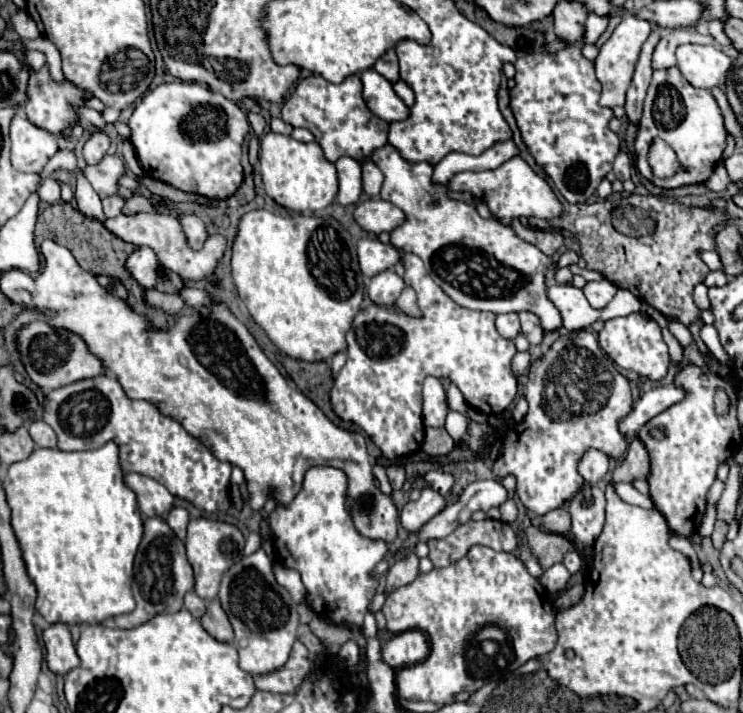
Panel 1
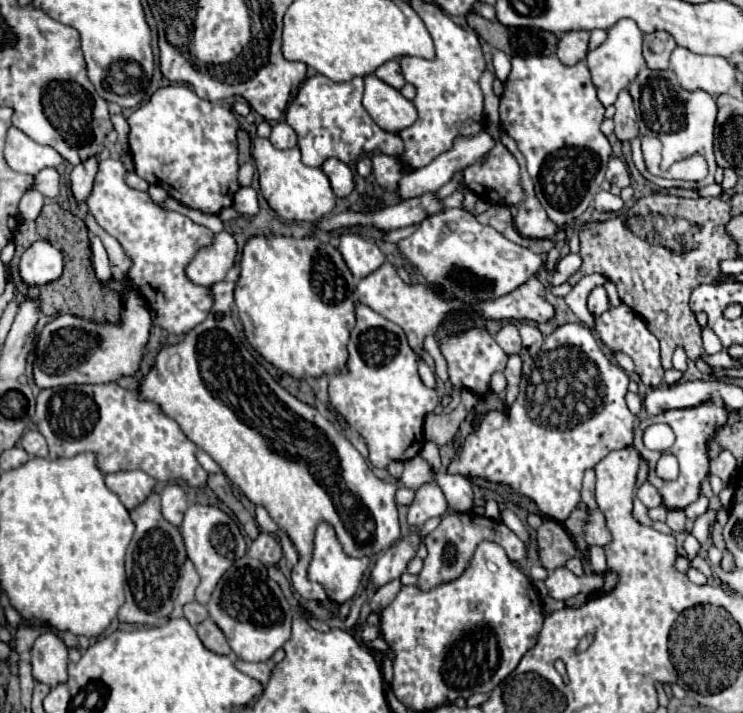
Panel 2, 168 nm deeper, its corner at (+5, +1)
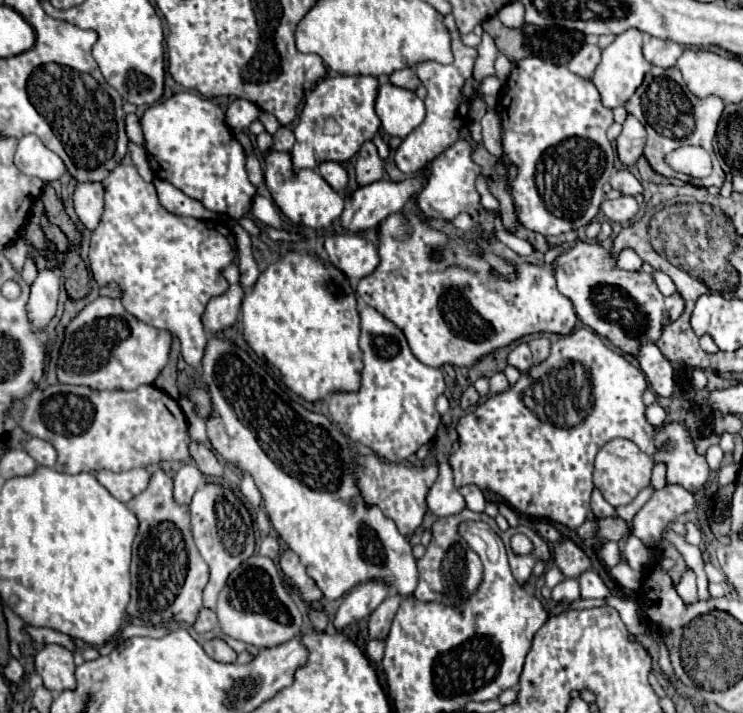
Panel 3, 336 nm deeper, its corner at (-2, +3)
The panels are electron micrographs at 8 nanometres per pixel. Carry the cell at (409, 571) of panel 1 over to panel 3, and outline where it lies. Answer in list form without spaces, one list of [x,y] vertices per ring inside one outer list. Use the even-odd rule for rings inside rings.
[[[392,592],[372,614],[370,614],[370,622],[368,622],[368,632],[370,632],[370,638],[380,638],[384,640],[390,632],[390,624],[392,624],[392,618],[400,606],[400,600],[402,596]]]

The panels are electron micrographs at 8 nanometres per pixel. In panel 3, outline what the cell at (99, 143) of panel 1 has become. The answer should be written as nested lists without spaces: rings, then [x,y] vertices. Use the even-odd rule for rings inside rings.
[[[78,182],[74,190],[74,210],[80,222],[94,230],[104,208],[104,188],[100,182]]]

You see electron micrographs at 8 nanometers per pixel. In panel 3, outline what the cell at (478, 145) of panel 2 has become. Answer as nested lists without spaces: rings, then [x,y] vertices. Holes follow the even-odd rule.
[[[416,174],[412,178],[404,178],[400,182],[392,182],[392,180],[378,180],[378,182],[372,182],[372,184],[366,184],[362,188],[358,188],[350,200],[346,202],[346,208],[342,212],[342,226],[346,230],[368,230],[368,228],[374,228],[378,226],[382,220],[386,220],[390,214],[394,212],[400,212],[404,208],[404,204],[428,182],[428,174]]]

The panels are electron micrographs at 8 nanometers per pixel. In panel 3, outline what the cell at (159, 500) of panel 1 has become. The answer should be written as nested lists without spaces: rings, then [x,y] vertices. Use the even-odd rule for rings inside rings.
[[[134,468],[126,472],[110,472],[110,470],[100,470],[96,474],[100,484],[120,502],[128,502],[130,498],[138,496],[144,492],[144,488],[150,482],[150,472],[146,468]]]

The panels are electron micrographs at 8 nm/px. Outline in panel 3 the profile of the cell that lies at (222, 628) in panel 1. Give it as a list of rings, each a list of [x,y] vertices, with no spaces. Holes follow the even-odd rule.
[[[210,638],[204,640],[204,650],[210,658],[218,660],[218,662],[236,662],[236,652],[222,640],[222,638]]]

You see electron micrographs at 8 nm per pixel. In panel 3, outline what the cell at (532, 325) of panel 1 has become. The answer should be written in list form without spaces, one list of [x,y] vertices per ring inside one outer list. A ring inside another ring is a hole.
[[[534,336],[528,340],[528,346],[532,350],[532,356],[534,356],[534,362],[542,362],[548,358],[548,352],[550,352],[550,340],[546,336]]]

